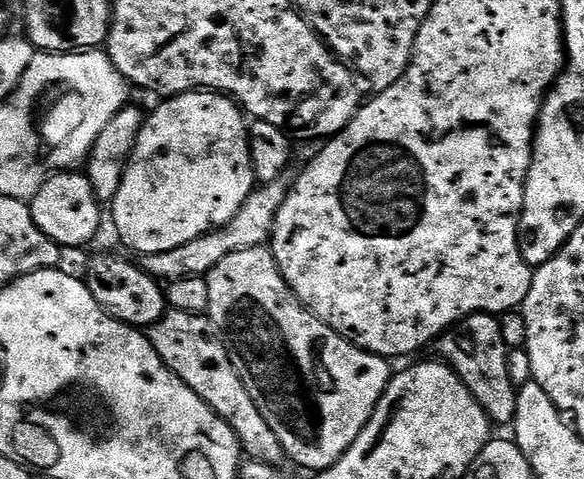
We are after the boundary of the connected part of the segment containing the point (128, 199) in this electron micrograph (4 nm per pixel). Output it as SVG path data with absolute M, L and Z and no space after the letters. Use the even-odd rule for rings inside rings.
M195 89L159 103L162 104L151 115L149 112L145 116L120 193L116 193L112 204L114 227L123 245L138 251L139 256L168 253L168 249L188 245L188 241L224 226L240 213L244 201L256 186L250 164L248 119L229 95Z

